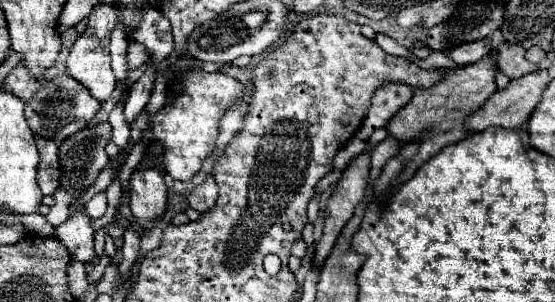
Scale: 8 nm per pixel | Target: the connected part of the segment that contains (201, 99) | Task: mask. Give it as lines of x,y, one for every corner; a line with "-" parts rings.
189,71
185,75
185,83
181,87
181,95
167,103
153,117
153,137
165,145
165,171
177,181
189,181
201,171
201,163
213,151
213,143
217,141
217,131
221,125
221,115
237,99
245,99
243,83
225,73
207,73
207,71

